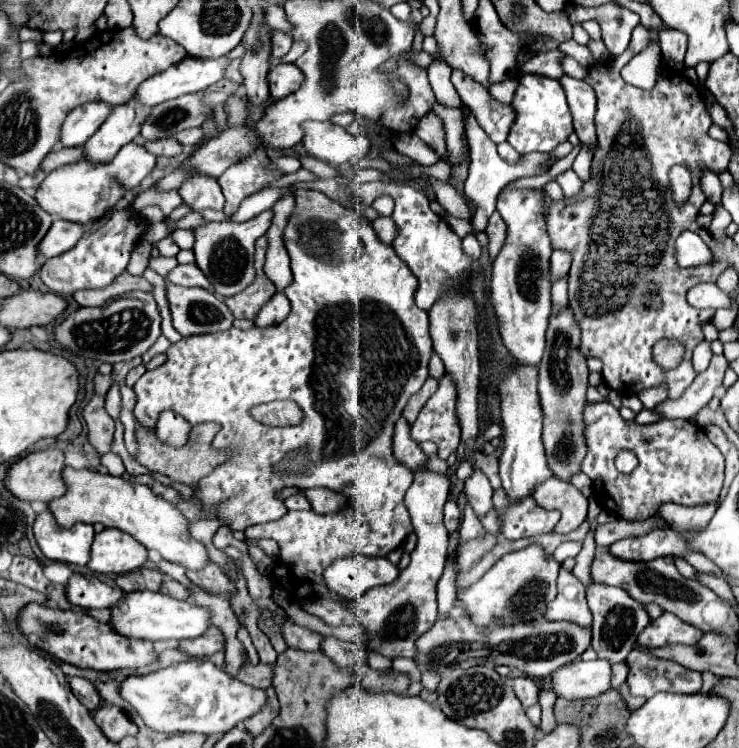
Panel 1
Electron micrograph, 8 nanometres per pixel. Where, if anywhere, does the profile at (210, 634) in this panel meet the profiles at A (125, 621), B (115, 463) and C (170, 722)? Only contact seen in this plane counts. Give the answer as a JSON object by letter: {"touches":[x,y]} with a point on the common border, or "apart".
{"A":{"touches":[198,636]},"B":"apart","C":{"touches":[200,657]}}

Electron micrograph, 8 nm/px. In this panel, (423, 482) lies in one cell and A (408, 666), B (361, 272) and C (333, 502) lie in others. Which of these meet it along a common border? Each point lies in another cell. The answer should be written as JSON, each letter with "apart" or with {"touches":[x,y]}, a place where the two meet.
{"A":{"touches":[403,656]},"B":{"touches":[406,506]},"C":"apart"}

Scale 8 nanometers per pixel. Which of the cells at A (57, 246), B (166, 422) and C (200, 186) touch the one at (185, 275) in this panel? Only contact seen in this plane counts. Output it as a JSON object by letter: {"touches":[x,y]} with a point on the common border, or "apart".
{"A":"apart","B":"apart","C":"apart"}

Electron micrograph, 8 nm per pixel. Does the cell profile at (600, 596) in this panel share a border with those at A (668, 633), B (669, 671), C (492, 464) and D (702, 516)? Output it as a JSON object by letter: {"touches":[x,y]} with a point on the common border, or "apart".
{"A":{"touches":[642,631]},"B":{"touches":[629,653]},"C":"apart","D":"apart"}

